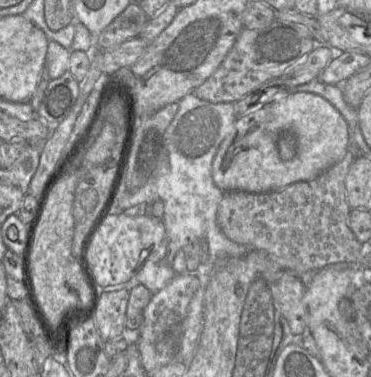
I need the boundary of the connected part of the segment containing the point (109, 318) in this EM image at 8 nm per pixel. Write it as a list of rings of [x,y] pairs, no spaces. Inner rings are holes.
[[[126,289],[98,293],[93,317],[104,341],[122,338],[128,300],[129,291]]]

